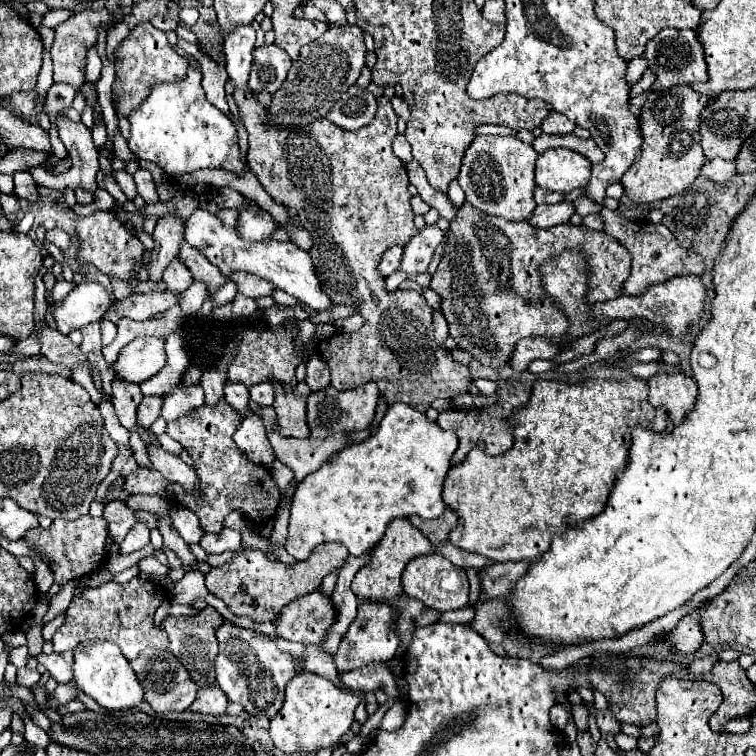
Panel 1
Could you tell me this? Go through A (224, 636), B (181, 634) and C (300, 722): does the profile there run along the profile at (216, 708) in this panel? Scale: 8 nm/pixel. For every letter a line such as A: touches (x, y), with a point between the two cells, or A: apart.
A: touches (223, 691)
B: touches (207, 686)
C: apart

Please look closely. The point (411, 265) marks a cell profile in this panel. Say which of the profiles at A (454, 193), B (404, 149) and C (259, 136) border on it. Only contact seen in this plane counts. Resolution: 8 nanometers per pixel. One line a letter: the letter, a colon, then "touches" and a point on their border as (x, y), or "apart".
A: apart
B: apart
C: touches (411, 238)

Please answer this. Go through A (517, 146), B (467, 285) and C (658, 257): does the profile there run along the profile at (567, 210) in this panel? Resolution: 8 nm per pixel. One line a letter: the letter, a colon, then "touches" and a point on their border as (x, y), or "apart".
A: touches (532, 212)
B: touches (545, 228)
C: apart

